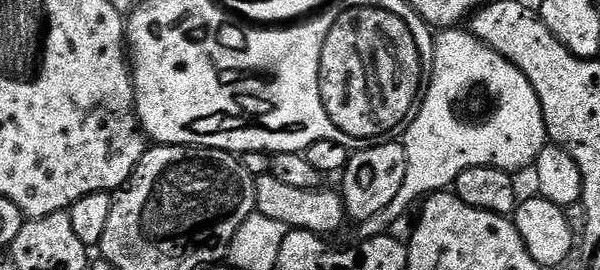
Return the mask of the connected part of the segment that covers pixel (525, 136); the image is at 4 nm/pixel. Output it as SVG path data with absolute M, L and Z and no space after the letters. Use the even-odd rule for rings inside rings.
M453 26L439 30L434 36L434 68L430 84L416 121L412 121L400 142L408 157L404 185L400 185L396 197L392 197L392 202L376 213L376 217L368 217L368 221L357 224L359 240L387 234L390 226L404 218L414 202L425 200L435 191L447 190L464 169L495 167L519 173L525 167L526 170L533 168L539 153L548 145L548 136L542 106L528 77L524 77L516 65L500 57L500 53L481 43L469 30ZM481 83L498 104L483 123L465 123L454 110L458 102Z

